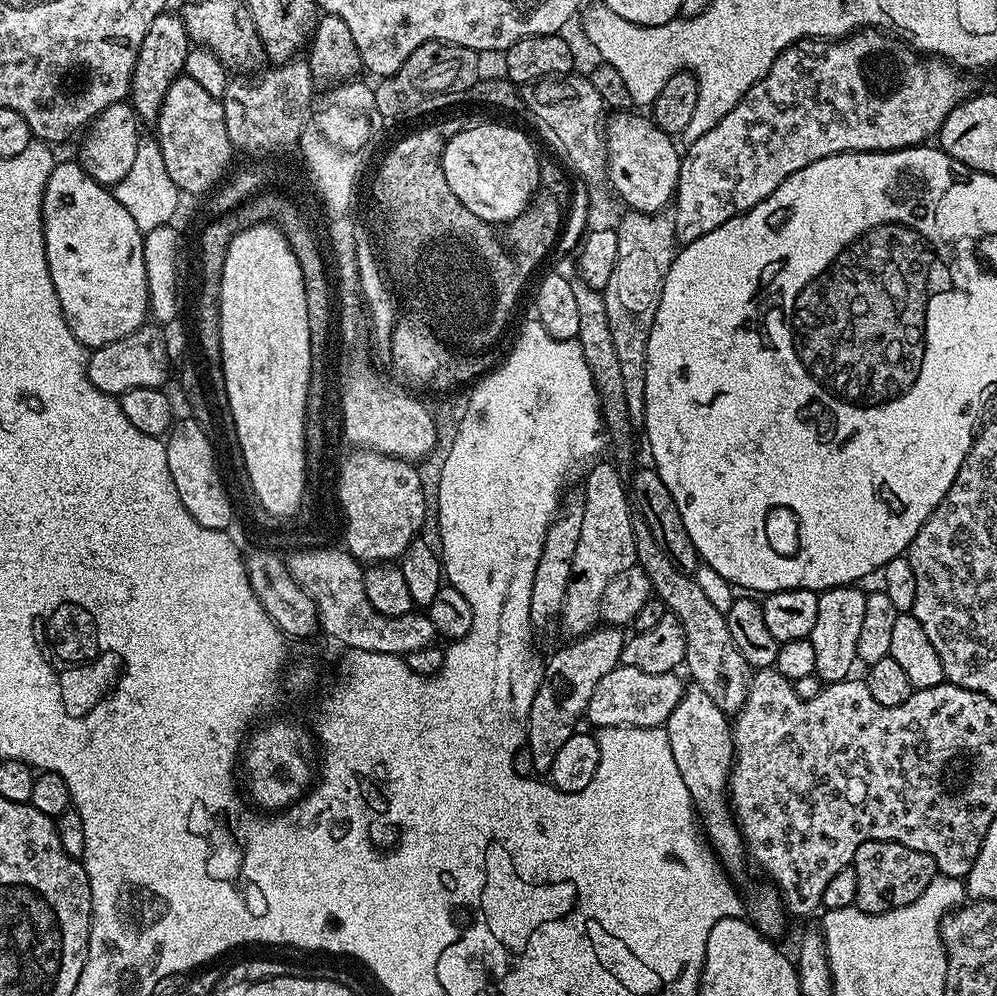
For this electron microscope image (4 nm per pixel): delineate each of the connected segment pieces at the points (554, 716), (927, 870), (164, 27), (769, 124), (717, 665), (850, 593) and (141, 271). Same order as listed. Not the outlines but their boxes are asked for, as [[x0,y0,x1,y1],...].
[[526,626,626,773],[851,840,938,915],[130,10,190,122],[674,27,973,245],[632,515,750,714],[810,586,866,684],[43,159,150,350]]

